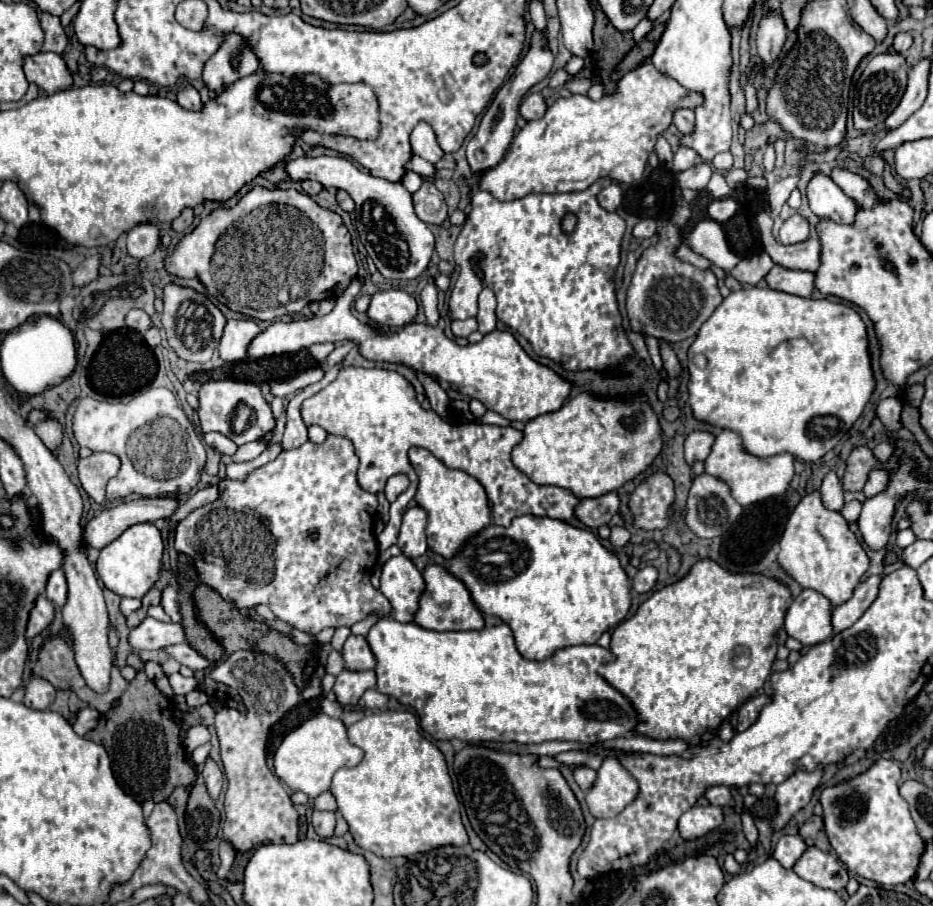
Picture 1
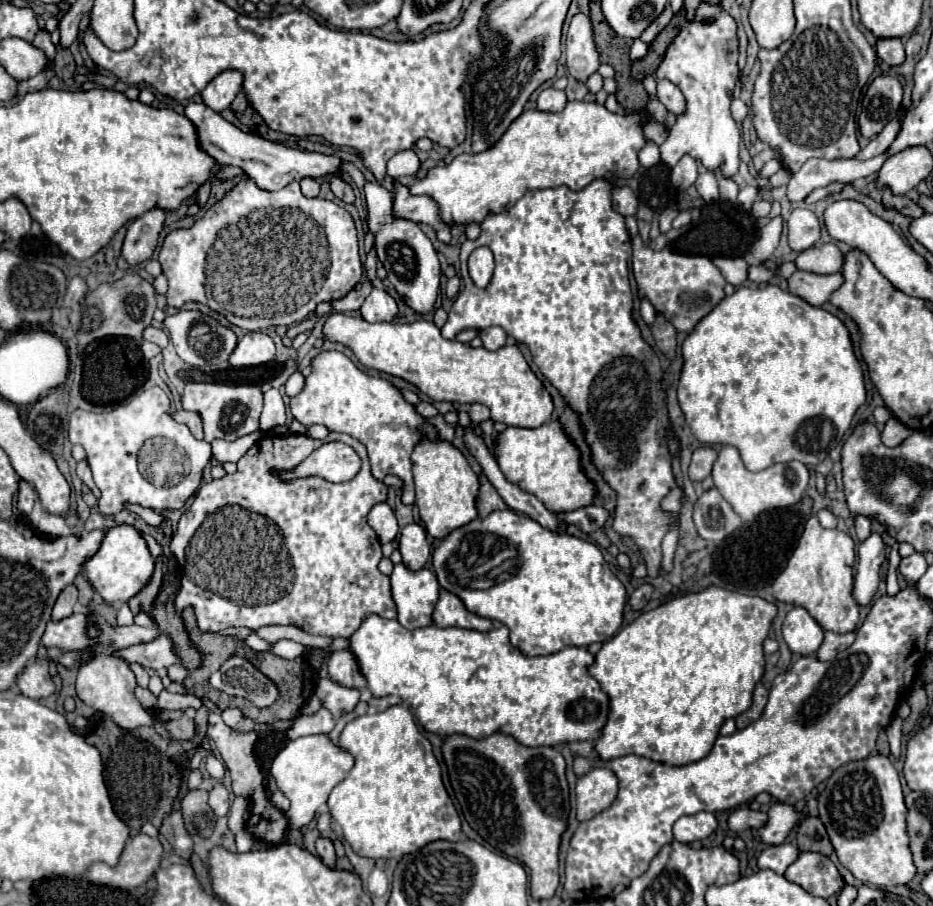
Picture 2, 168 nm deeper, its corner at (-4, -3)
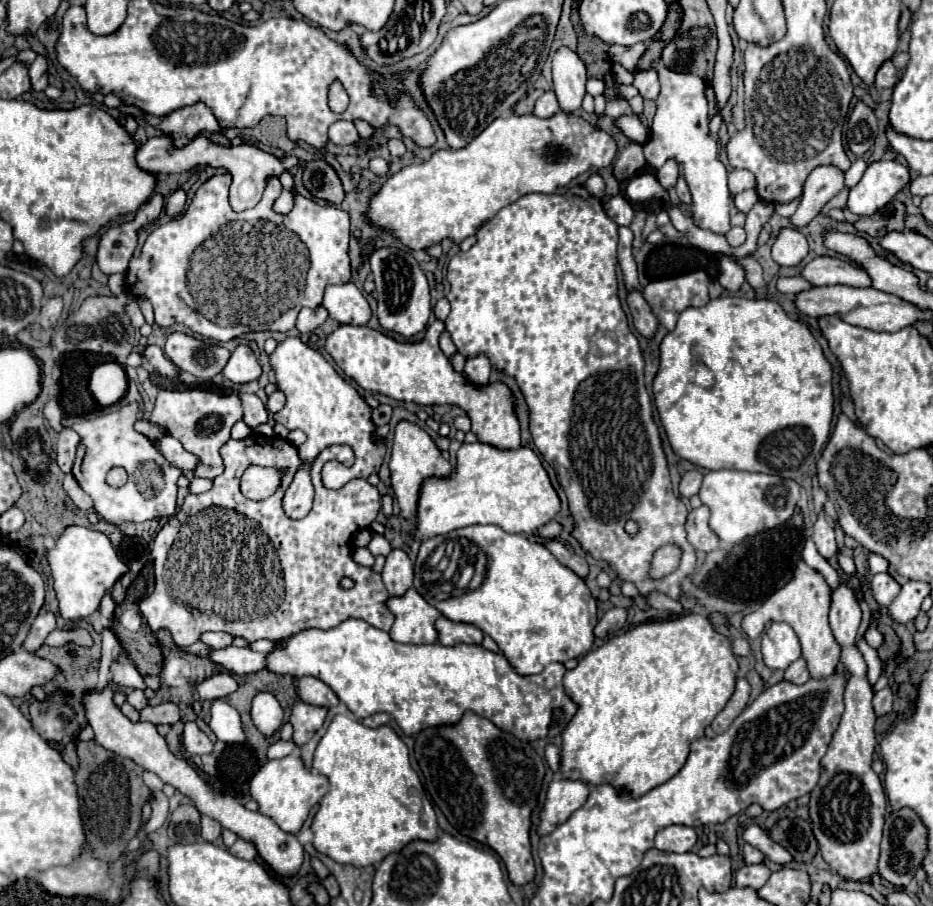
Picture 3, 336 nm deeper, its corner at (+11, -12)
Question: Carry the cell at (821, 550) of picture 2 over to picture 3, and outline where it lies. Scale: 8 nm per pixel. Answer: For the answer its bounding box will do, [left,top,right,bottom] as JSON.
[742,559,840,677]

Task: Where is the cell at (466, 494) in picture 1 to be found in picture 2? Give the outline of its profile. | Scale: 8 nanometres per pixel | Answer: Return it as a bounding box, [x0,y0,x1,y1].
[411,438,479,538]

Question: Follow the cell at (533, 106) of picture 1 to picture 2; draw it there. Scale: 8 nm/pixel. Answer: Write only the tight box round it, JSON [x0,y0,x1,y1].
[537,88,567,112]

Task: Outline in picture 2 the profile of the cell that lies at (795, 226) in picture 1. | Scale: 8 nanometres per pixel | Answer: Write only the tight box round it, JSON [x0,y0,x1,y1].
[787,208,821,252]

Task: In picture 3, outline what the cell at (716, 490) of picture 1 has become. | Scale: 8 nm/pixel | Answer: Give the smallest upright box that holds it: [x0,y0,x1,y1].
[686,505,720,553]

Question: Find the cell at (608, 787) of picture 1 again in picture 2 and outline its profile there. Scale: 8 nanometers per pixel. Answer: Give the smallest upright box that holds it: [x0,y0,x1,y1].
[575,768,617,822]

